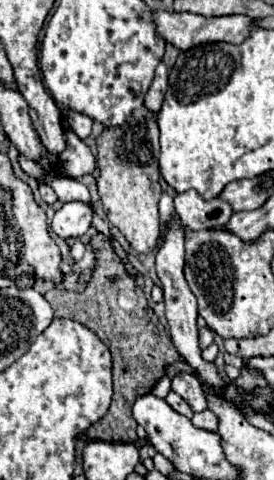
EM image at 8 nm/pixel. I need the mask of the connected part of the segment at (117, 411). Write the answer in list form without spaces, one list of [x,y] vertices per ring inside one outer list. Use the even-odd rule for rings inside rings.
[[[96,232],[90,238],[90,244],[96,254],[92,278],[82,294],[50,290],[44,298],[50,302],[56,318],[70,318],[74,322],[84,324],[92,332],[100,336],[100,340],[110,348],[112,368],[114,368],[114,396],[110,410],[104,418],[92,424],[86,430],[90,440],[104,442],[134,442],[136,436],[136,420],[132,418],[132,404],[136,398],[148,394],[154,384],[164,376],[166,366],[174,360],[182,360],[174,344],[170,342],[170,334],[160,324],[158,316],[146,304],[146,296],[140,286],[136,286],[134,276],[128,274],[124,262],[116,254],[112,246],[112,238]]]

